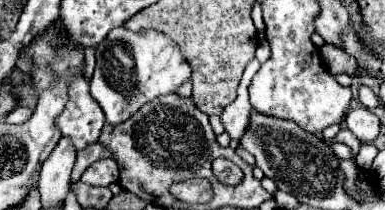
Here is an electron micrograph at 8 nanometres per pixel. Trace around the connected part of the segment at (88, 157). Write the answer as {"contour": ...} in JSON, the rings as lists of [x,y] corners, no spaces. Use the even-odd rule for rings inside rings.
{"contour":[[[93,143],[91,147],[79,151],[79,153],[77,153],[77,163],[75,163],[75,167],[73,167],[71,183],[77,183],[77,181],[81,179],[81,175],[83,175],[83,171],[85,171],[91,163],[95,163],[95,161],[99,161],[99,159],[103,159],[103,157],[107,157],[107,151],[103,151],[103,145],[101,145],[101,143]]]}

